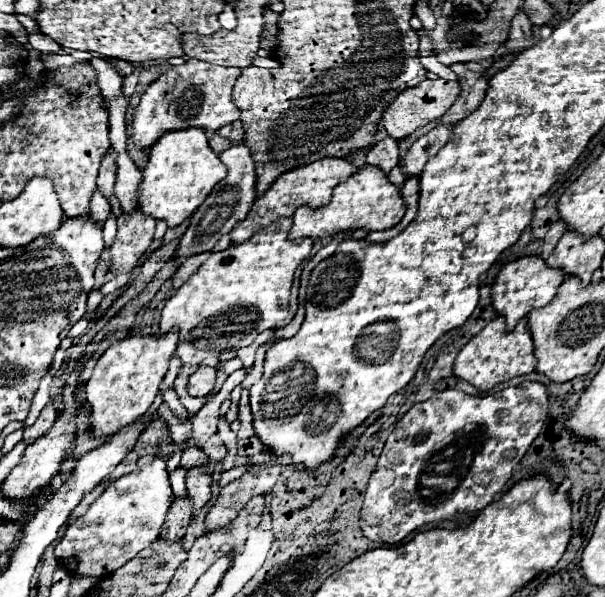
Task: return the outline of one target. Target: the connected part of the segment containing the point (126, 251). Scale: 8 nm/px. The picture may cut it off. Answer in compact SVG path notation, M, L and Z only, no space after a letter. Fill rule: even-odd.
M139 210L121 212L121 216L117 216L117 226L119 230L115 242L105 248L111 260L107 274L113 276L131 272L133 266L143 260L143 254L147 252L155 234L155 218Z

